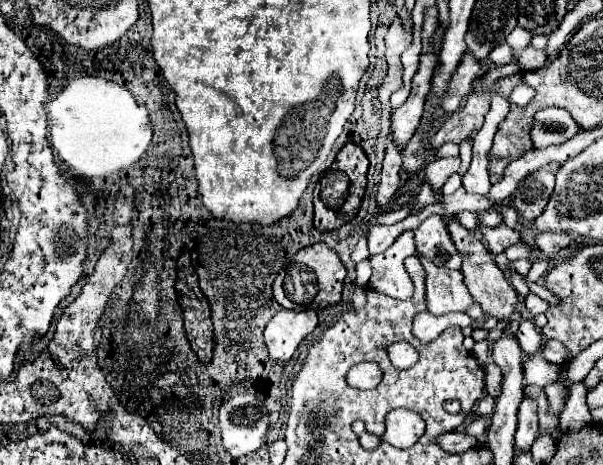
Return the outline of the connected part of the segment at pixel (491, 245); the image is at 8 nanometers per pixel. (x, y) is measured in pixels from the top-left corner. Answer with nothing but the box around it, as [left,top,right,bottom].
[479,225,521,255]

